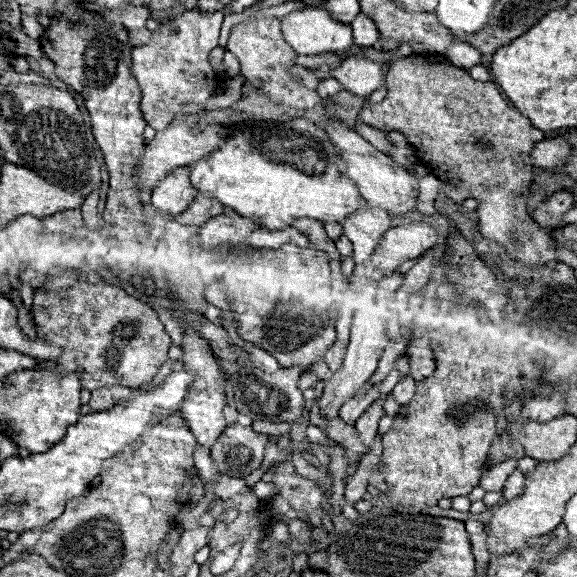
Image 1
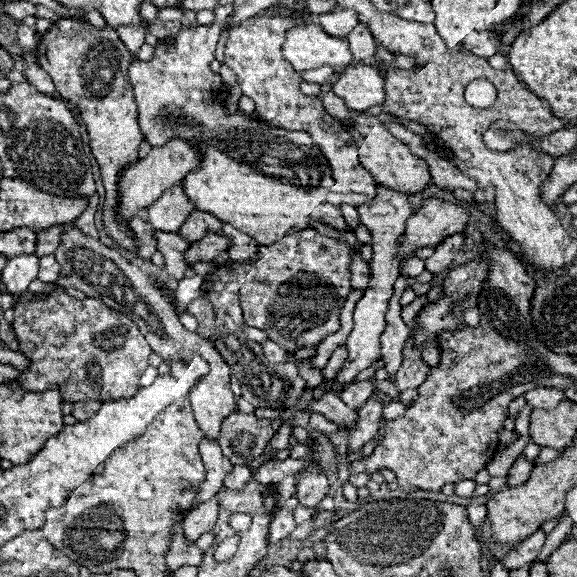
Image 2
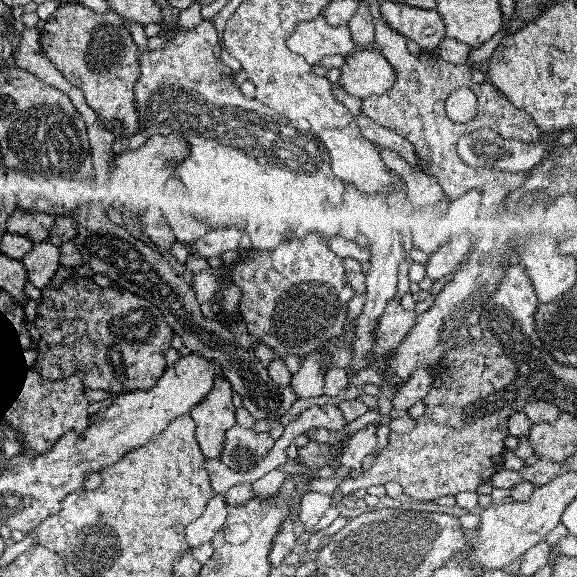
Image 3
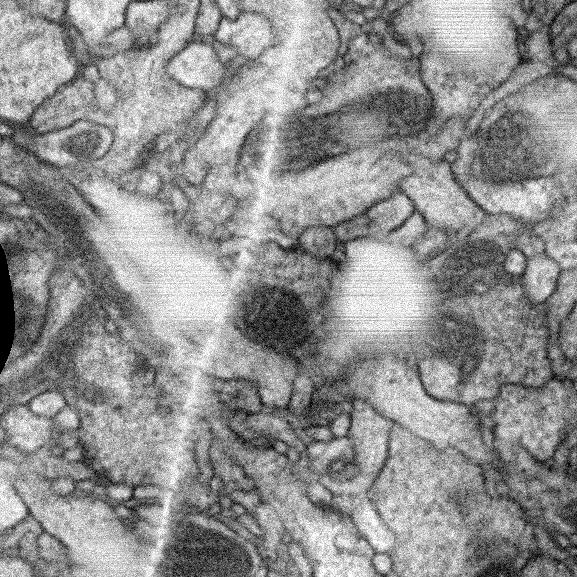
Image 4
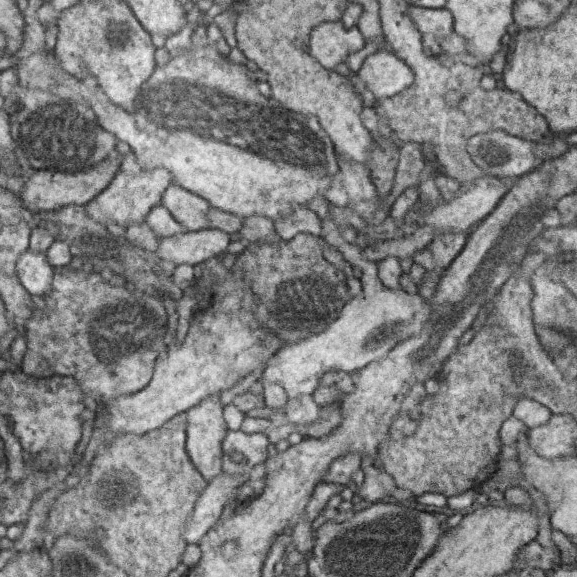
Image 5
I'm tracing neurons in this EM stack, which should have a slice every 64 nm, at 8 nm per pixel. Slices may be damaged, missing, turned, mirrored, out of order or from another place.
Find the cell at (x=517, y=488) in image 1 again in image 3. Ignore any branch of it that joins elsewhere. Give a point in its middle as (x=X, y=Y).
(x=522, y=490)

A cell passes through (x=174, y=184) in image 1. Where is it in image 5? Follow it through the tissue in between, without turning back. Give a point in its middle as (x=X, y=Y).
(x=187, y=209)

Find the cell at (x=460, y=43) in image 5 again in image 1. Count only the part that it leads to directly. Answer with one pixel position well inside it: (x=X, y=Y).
(x=461, y=55)

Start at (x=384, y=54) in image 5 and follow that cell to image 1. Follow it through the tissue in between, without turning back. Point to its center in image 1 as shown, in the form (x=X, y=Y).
(x=360, y=76)

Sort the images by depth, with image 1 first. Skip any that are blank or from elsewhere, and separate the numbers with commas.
1, 2, 3, 4, 5

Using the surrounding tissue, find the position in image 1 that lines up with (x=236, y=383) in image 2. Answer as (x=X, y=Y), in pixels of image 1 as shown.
(x=233, y=397)

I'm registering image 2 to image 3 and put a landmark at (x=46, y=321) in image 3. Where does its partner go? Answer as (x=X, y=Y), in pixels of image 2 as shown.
(x=25, y=334)

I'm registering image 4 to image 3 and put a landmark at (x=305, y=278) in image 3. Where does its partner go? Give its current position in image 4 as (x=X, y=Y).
(x=279, y=286)

